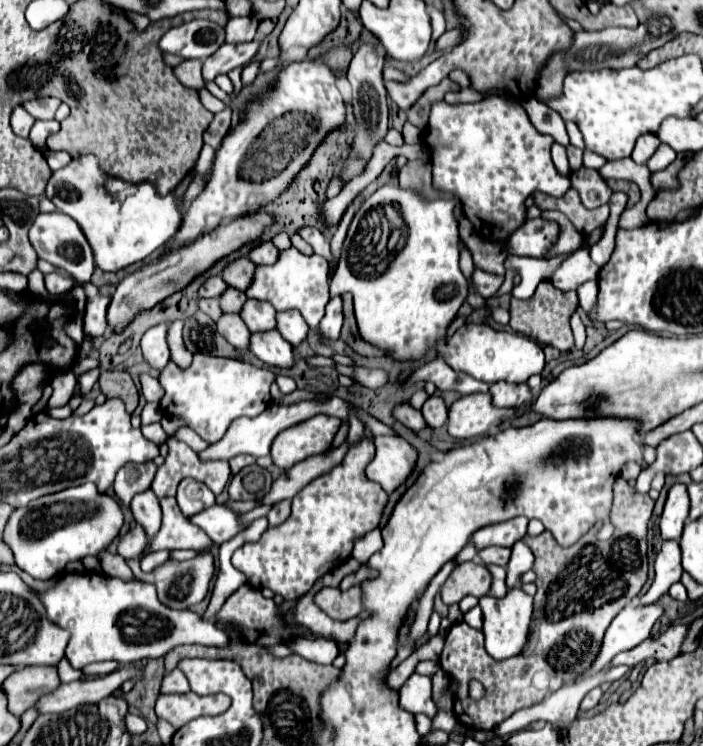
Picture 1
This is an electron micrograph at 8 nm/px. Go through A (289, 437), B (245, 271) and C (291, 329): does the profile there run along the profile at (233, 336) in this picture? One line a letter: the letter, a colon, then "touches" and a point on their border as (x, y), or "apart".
A: apart
B: apart
C: apart

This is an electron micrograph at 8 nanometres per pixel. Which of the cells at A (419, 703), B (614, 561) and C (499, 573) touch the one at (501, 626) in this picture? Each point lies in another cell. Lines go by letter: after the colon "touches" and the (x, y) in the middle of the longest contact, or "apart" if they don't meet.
A: apart
B: touches (523, 648)
C: touches (496, 597)

